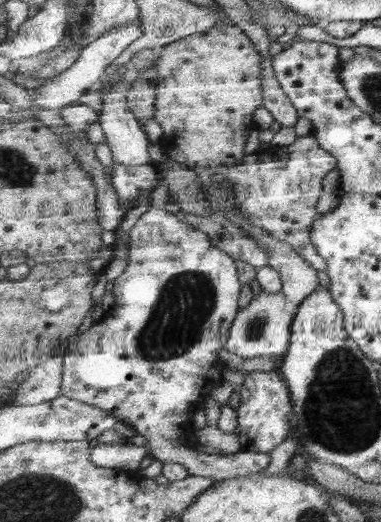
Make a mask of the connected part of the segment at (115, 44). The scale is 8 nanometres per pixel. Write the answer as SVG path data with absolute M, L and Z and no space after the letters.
M141 19L130 23L129 25L122 25L116 27L112 31L108 31L105 35L98 38L85 47L81 52L81 57L64 73L52 78L50 82L40 86L34 93L34 105L40 109L62 109L78 103L78 99L96 83L100 83L102 78L106 75L106 70L112 68L115 62L122 56L122 53L131 47L142 36L144 27Z

